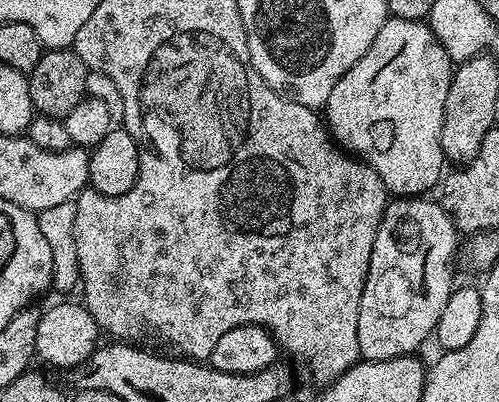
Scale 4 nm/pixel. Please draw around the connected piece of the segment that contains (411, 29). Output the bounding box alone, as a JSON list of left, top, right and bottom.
[325,17,453,196]

